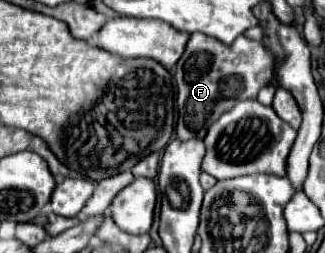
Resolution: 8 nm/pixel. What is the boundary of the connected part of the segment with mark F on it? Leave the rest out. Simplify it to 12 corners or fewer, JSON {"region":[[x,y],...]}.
{"region":[[190,34],[176,136],[204,138],[274,76],[262,40]]}

